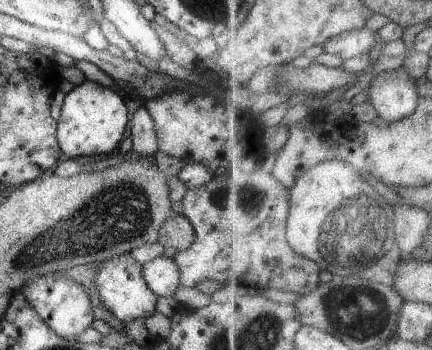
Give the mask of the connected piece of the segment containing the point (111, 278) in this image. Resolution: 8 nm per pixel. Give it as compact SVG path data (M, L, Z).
M122 254L105 261L91 280L99 291L99 299L101 299L103 307L123 324L133 321L133 319L139 319L139 317L147 320L147 317L156 313L155 305L157 305L158 298L145 284L142 269L143 264L135 261L130 254Z

